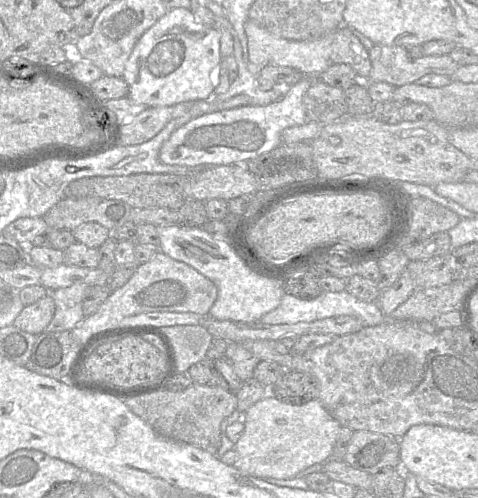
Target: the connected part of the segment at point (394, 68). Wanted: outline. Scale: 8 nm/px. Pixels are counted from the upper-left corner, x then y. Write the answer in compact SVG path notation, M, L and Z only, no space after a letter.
M374 45L368 51L371 71L366 84L386 82L394 87L415 83L427 74L452 76L459 64L449 55L410 58L403 46Z

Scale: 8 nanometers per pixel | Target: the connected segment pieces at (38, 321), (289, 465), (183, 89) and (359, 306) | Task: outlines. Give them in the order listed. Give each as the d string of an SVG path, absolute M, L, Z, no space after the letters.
M48 293L35 303L24 306L13 322L13 326L22 331L39 335L51 322L55 313L55 302Z
M269 392L243 414L242 420L245 428L233 448L237 453L233 466L259 479L289 480L310 466L327 462L341 428L319 399L292 405Z
M173 8L151 26L137 41L127 60L123 79L134 103L147 107L172 106L205 100L213 95L215 75L222 56L221 32L201 23L191 9Z
M321 291L319 295L313 299L305 300L297 298L290 294L284 294L279 306L263 315L260 319L265 324L295 324L299 322L313 322L328 317L351 315L360 317L366 326L375 326L384 323L388 317L384 315L376 302L365 302L359 300L348 291L340 292Z

